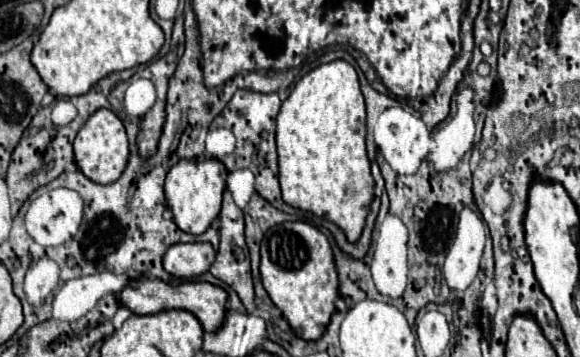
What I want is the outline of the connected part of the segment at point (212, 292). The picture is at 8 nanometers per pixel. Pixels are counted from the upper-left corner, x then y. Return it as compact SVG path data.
M140 279L132 285L128 285L120 293L120 303L140 315L152 315L152 313L166 311L166 309L186 309L198 317L198 321L202 323L206 333L214 333L222 327L222 323L226 319L226 301L228 301L228 293L222 287L212 285L212 283L204 283L204 281L186 281L186 283L170 285L160 279L154 279L154 281Z

